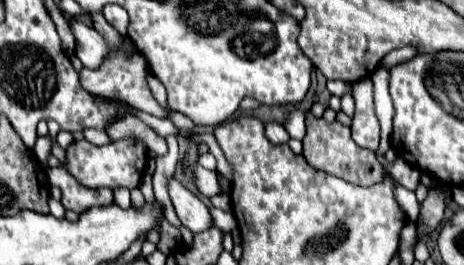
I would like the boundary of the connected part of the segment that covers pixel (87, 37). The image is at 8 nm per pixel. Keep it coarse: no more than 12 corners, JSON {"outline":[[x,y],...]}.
{"outline":[[70,19],[76,57],[97,69],[109,45],[86,23]]}

